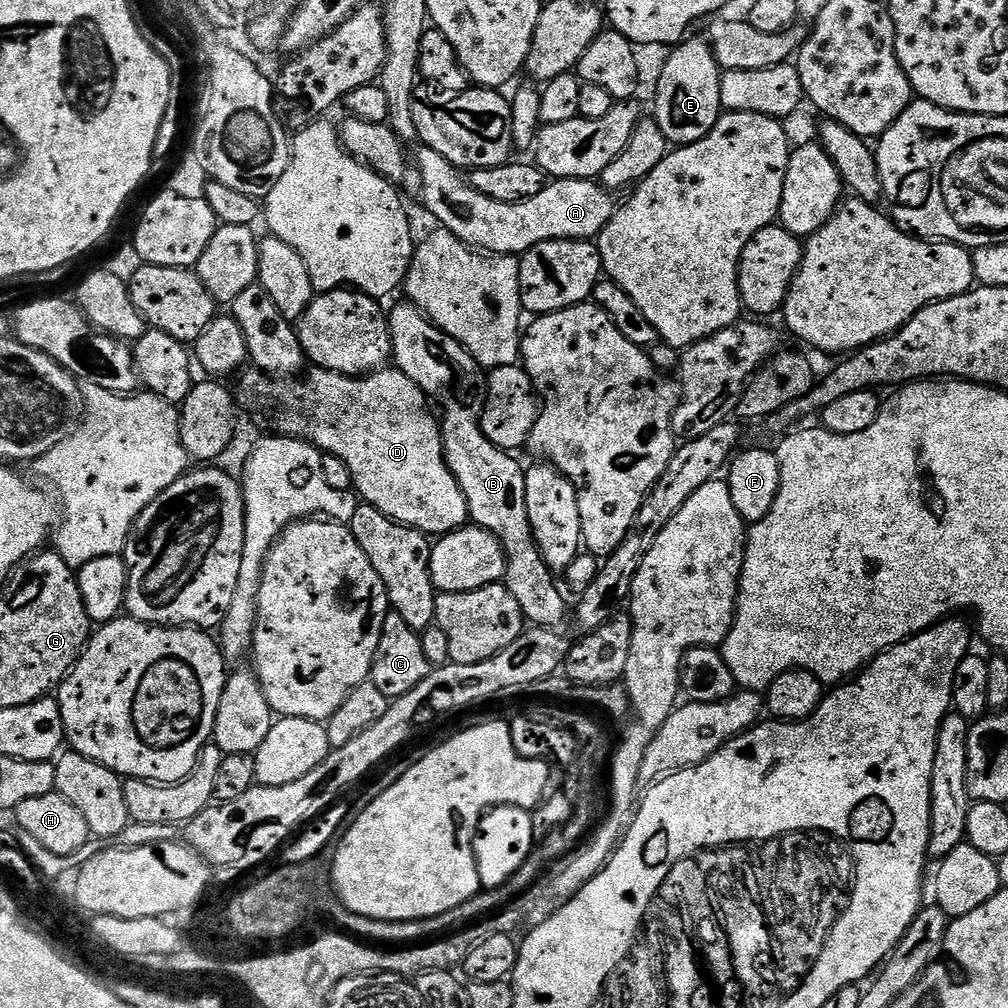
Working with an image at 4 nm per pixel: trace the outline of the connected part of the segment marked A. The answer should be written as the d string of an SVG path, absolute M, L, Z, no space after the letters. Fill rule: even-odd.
M421 147L416 156L416 168L420 171L420 200L424 208L437 220L439 227L445 232L454 234L469 248L477 249L485 254L511 256L528 252L538 242L547 240L592 240L599 237L600 232L610 222L612 213L618 207L613 193L596 180L558 180L545 183L542 194L534 194L526 202L498 202L486 194L482 194L438 150Z

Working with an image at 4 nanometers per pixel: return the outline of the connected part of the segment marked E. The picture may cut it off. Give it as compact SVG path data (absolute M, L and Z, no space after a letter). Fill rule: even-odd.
M685 39L669 51L668 61L660 68L660 77L656 80L657 126L666 134L669 145L683 146L693 144L719 122L722 115L720 107L720 77L722 69L712 53L712 45L707 39Z

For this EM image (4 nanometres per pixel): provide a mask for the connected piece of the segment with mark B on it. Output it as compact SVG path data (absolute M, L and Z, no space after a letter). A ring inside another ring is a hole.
M411 311L405 314L404 320L394 315L390 320L395 367L414 381L428 399L440 426L444 457L466 498L471 523L494 534L504 547L508 568L504 571L503 583L507 584L510 594L514 594L518 606L522 606L525 621L537 628L559 629L567 616L569 619L570 604L568 608L565 593L562 588L560 593L557 577L546 566L532 536L530 518L526 514L525 469L520 468L513 453L494 446L494 442L482 434L482 384L476 381L476 360L454 337L441 332L419 311Z

